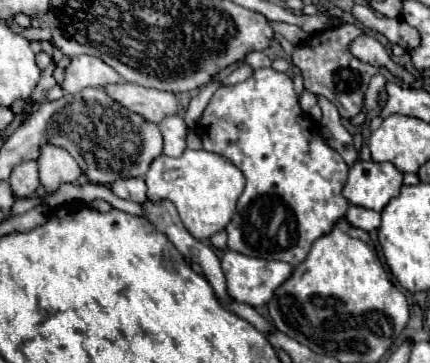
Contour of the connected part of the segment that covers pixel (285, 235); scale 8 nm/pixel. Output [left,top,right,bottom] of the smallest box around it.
[199,68,349,266]

